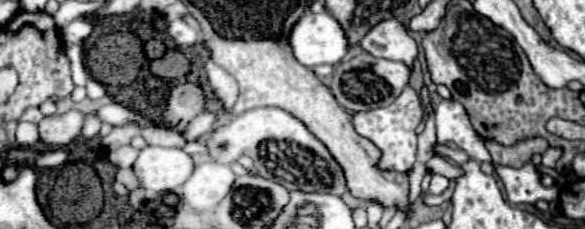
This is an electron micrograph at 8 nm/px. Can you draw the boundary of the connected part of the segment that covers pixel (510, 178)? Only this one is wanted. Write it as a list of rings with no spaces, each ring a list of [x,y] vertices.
[[[495,164],[495,172],[503,180],[505,190],[507,190],[507,200],[511,204],[521,204],[521,202],[535,204],[537,200],[551,202],[559,196],[557,184],[553,184],[549,188],[541,186],[533,164],[527,164],[523,168],[509,168],[509,166]]]

